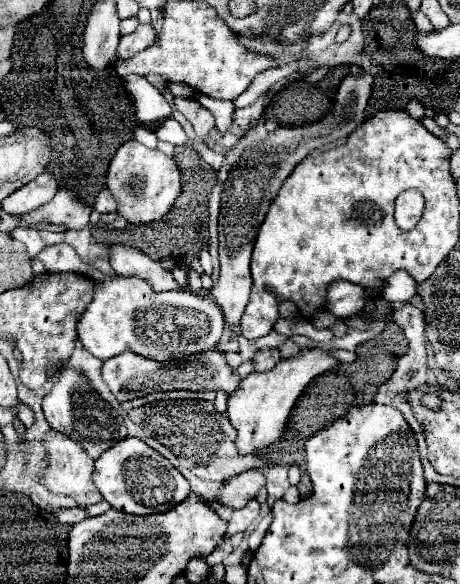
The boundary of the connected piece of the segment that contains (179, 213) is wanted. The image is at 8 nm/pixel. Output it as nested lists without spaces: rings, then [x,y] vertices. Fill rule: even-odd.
[[[176,148],[174,160],[182,174],[182,192],[180,192],[178,200],[174,202],[172,210],[158,222],[128,224],[124,230],[116,230],[112,242],[140,248],[152,260],[174,258],[176,262],[182,262],[184,256],[198,258],[198,254],[202,250],[200,240],[198,240],[198,228],[202,228],[204,246],[208,248],[208,252],[212,252],[212,260],[214,260],[214,278],[218,278],[218,222],[216,222],[216,216],[212,216],[210,208],[208,208],[208,198],[214,190],[218,174],[192,148]]]

